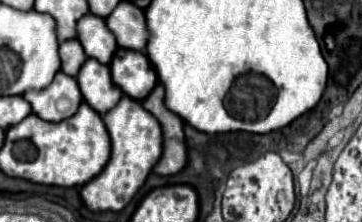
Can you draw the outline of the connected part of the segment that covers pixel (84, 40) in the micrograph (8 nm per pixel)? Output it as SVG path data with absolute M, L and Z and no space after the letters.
M82 16L78 24L78 40L88 58L98 60L100 64L110 64L114 50L118 48L112 32L108 32L104 18L100 16Z

